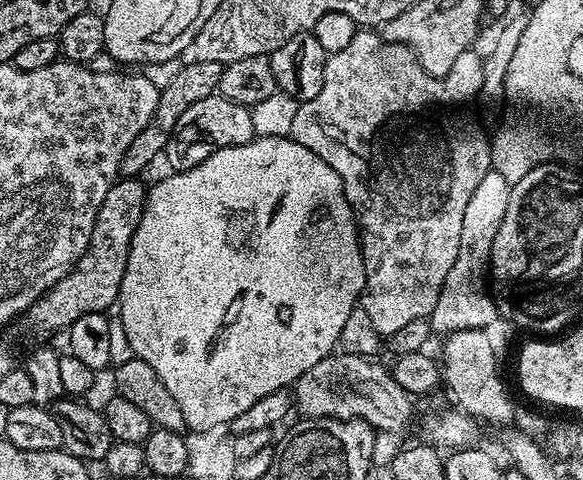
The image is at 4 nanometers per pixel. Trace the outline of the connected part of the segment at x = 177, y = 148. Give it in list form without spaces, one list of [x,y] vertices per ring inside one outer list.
[[[220,94],[203,98],[186,109],[174,125],[172,137],[166,148],[166,155],[173,159],[177,168],[190,168],[210,157],[218,149],[226,149],[234,145],[246,145],[254,139],[251,110],[242,104],[227,100]]]

